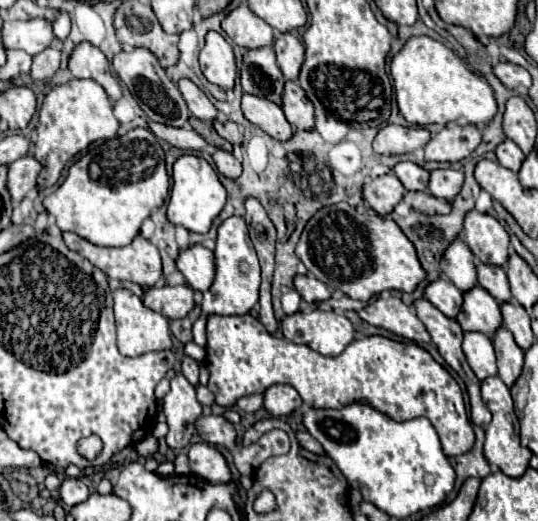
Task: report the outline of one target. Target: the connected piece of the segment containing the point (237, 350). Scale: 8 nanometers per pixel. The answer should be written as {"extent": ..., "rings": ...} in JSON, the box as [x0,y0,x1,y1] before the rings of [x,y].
{"extent":[207,314,475,456],"rings":[[[211,314],[207,318],[207,368],[209,368],[209,384],[207,388],[215,394],[215,402],[223,408],[235,406],[235,402],[249,394],[263,394],[273,384],[289,384],[293,386],[303,402],[309,408],[341,408],[353,402],[363,402],[375,408],[377,412],[389,416],[395,422],[405,422],[417,416],[429,418],[433,428],[441,438],[443,452],[447,456],[461,456],[473,448],[475,434],[471,422],[467,422],[467,412],[463,404],[463,394],[459,384],[451,378],[451,374],[437,364],[427,350],[413,342],[389,340],[385,336],[369,336],[361,340],[353,340],[343,354],[339,356],[321,356],[309,346],[293,344],[285,338],[277,338],[265,330],[265,326],[253,316],[217,316]]]}

